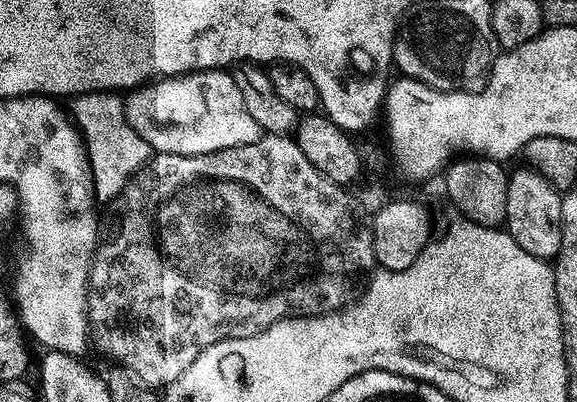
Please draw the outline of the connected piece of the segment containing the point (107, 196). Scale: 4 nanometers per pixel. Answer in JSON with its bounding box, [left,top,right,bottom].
[71,92,149,201]

